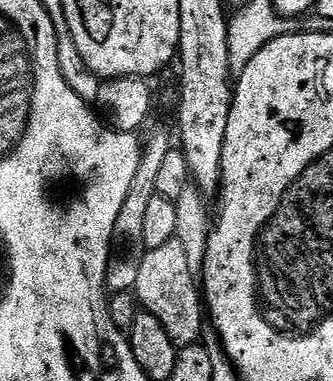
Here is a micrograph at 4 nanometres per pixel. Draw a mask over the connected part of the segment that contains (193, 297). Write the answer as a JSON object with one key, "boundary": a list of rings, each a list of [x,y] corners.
{"boundary":[[[172,240],[164,243],[164,247],[147,249],[141,254],[133,292],[139,306],[160,321],[160,327],[164,327],[174,346],[183,349],[199,344],[204,328],[204,297],[199,282],[188,271],[188,258],[181,243]]]}

